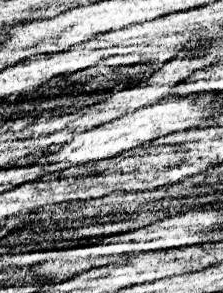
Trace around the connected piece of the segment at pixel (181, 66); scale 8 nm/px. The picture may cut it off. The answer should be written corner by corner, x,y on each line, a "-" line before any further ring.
171,59
167,61
157,73
153,73
147,79
147,85
173,85
173,83
181,83
187,77
191,77
197,69
201,69
205,63
201,59

